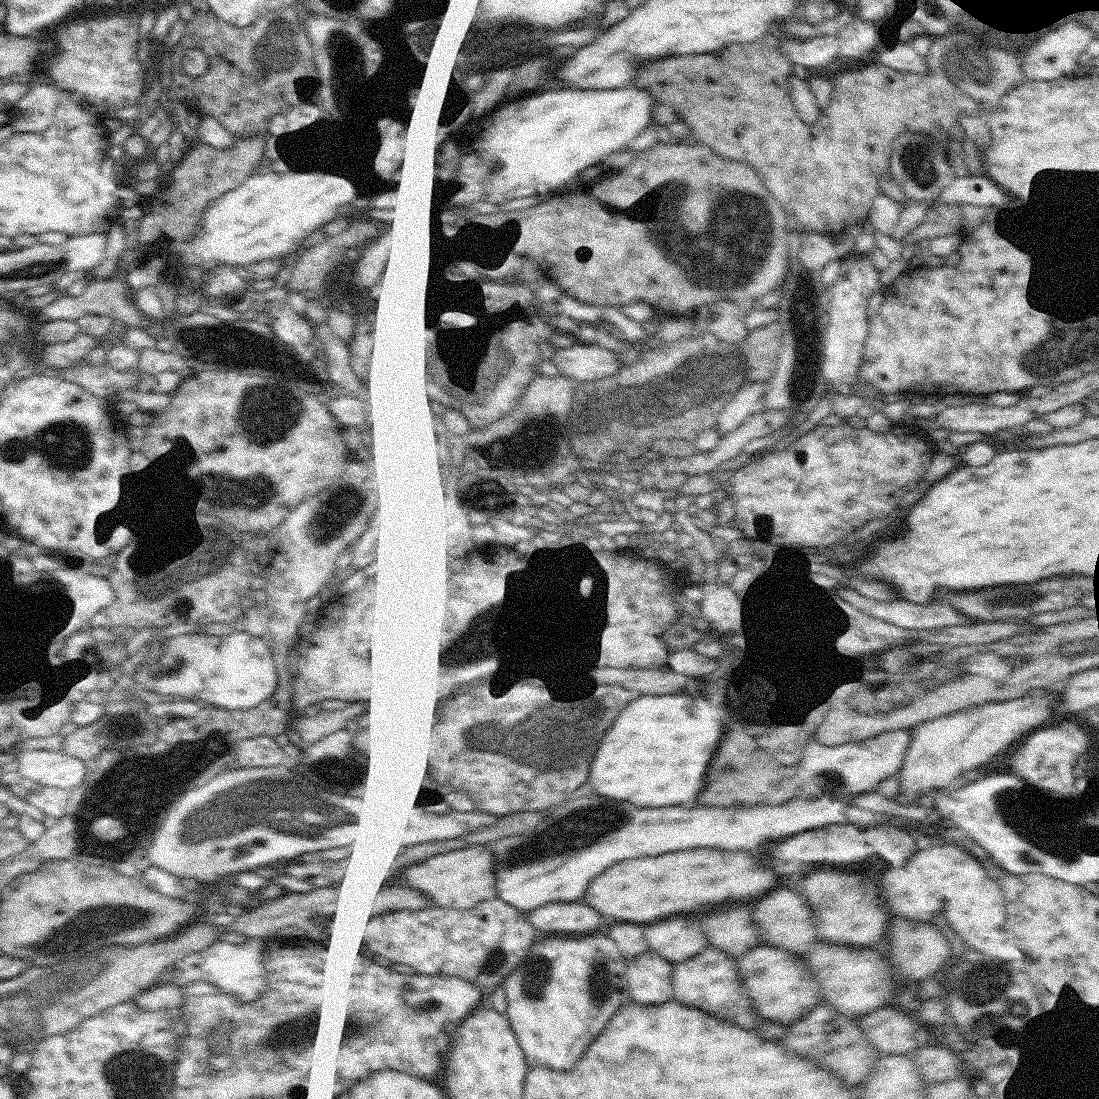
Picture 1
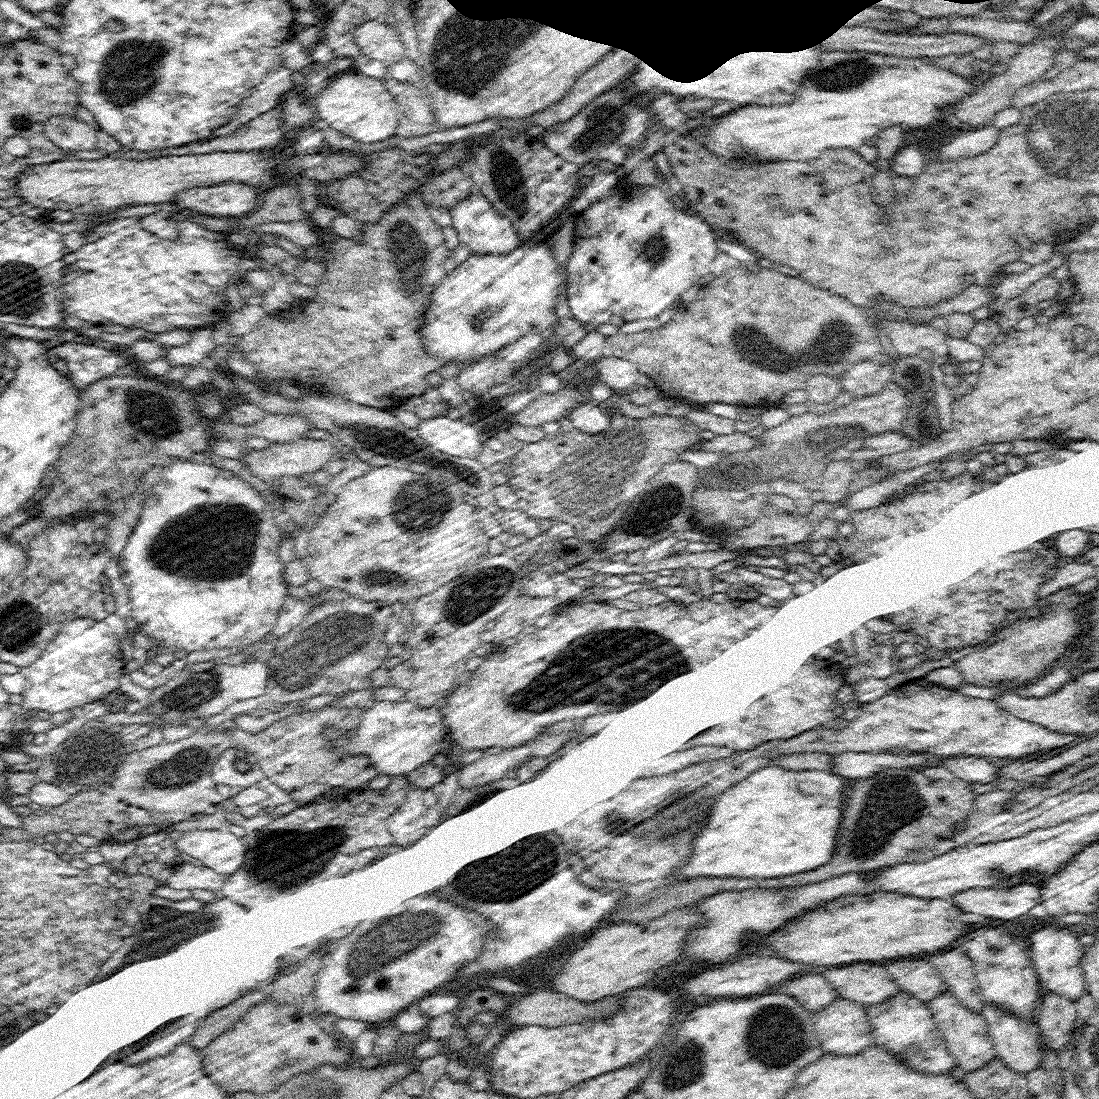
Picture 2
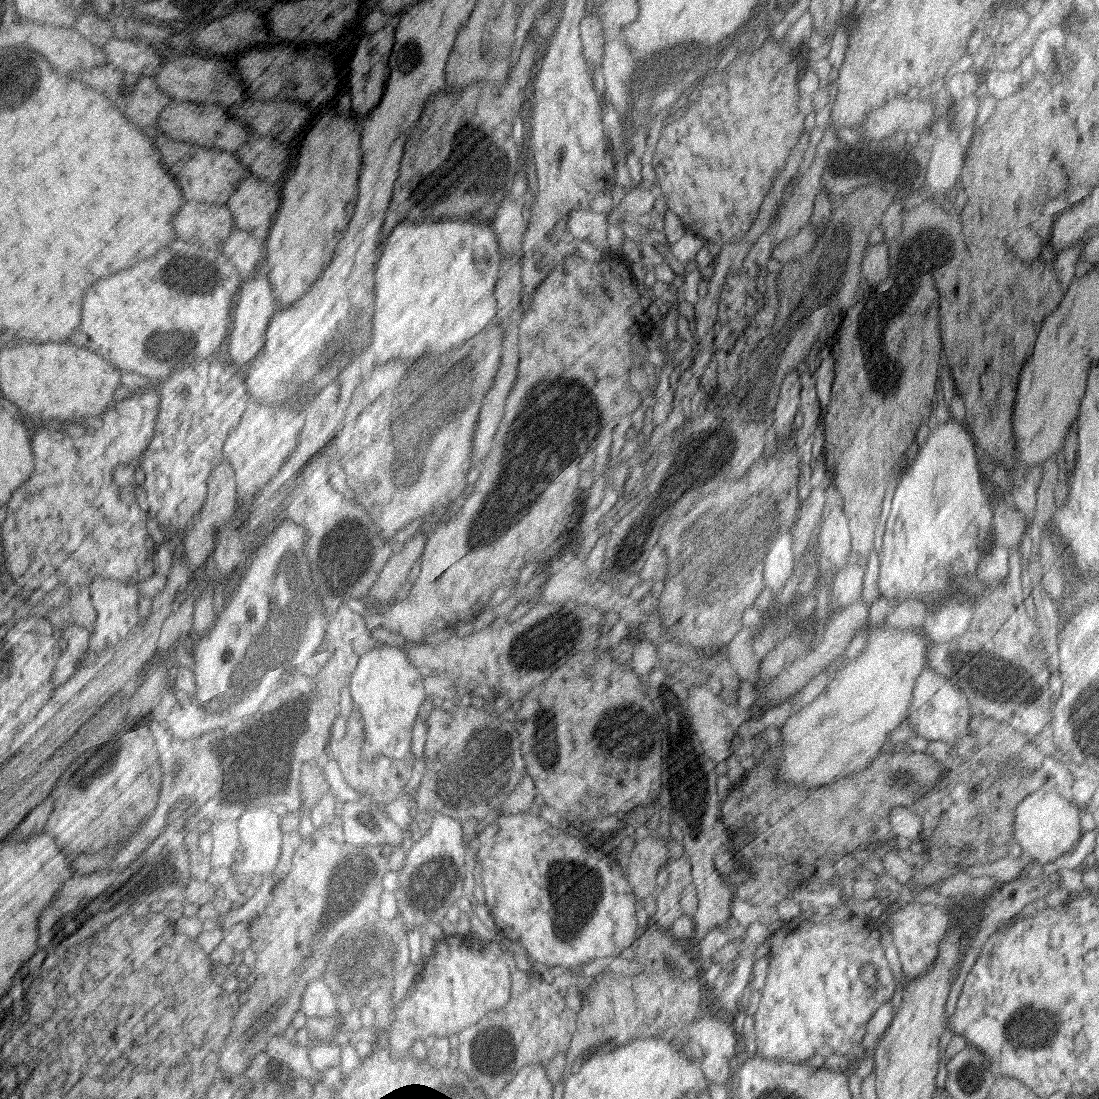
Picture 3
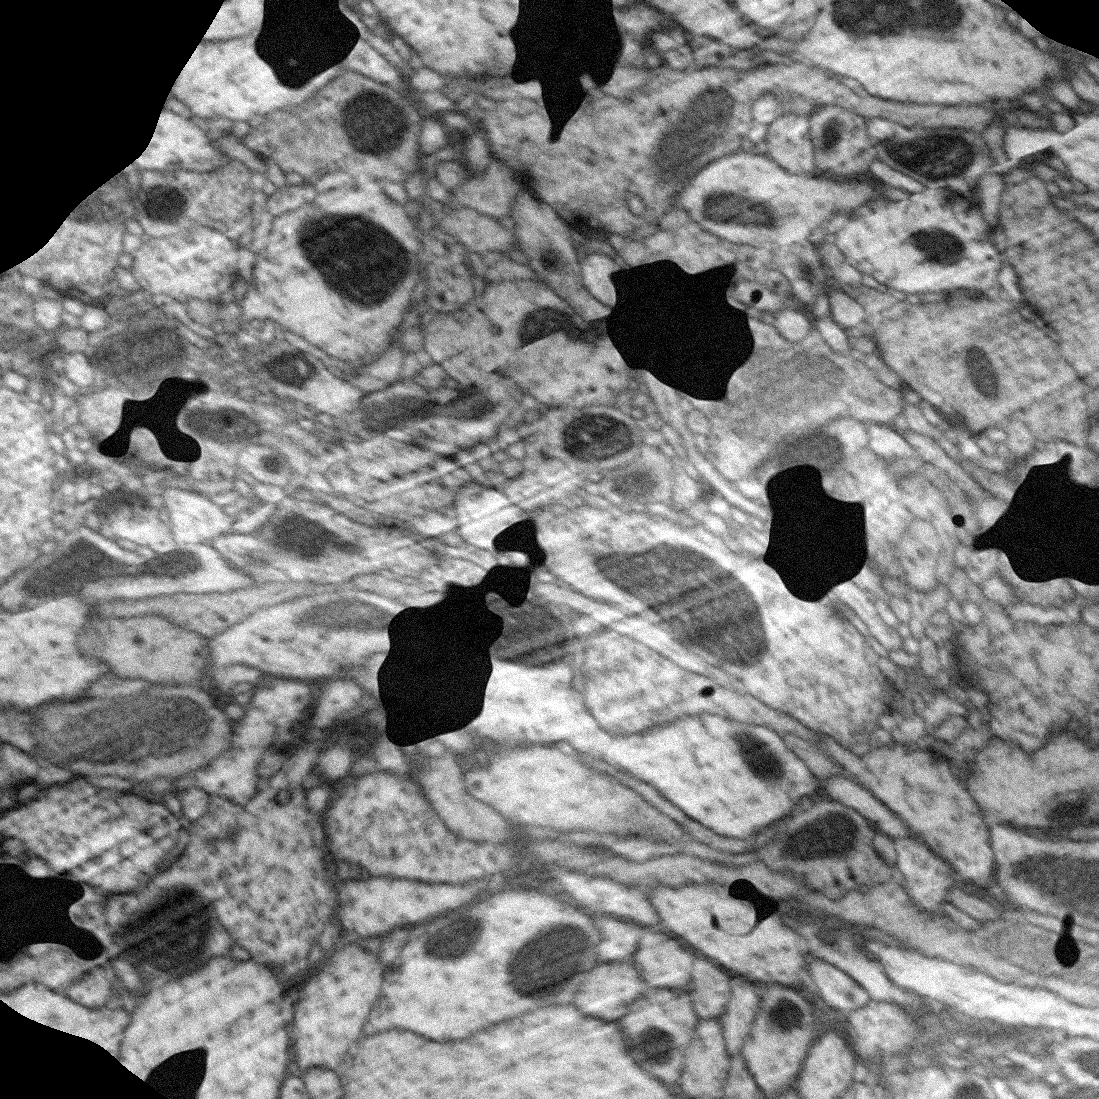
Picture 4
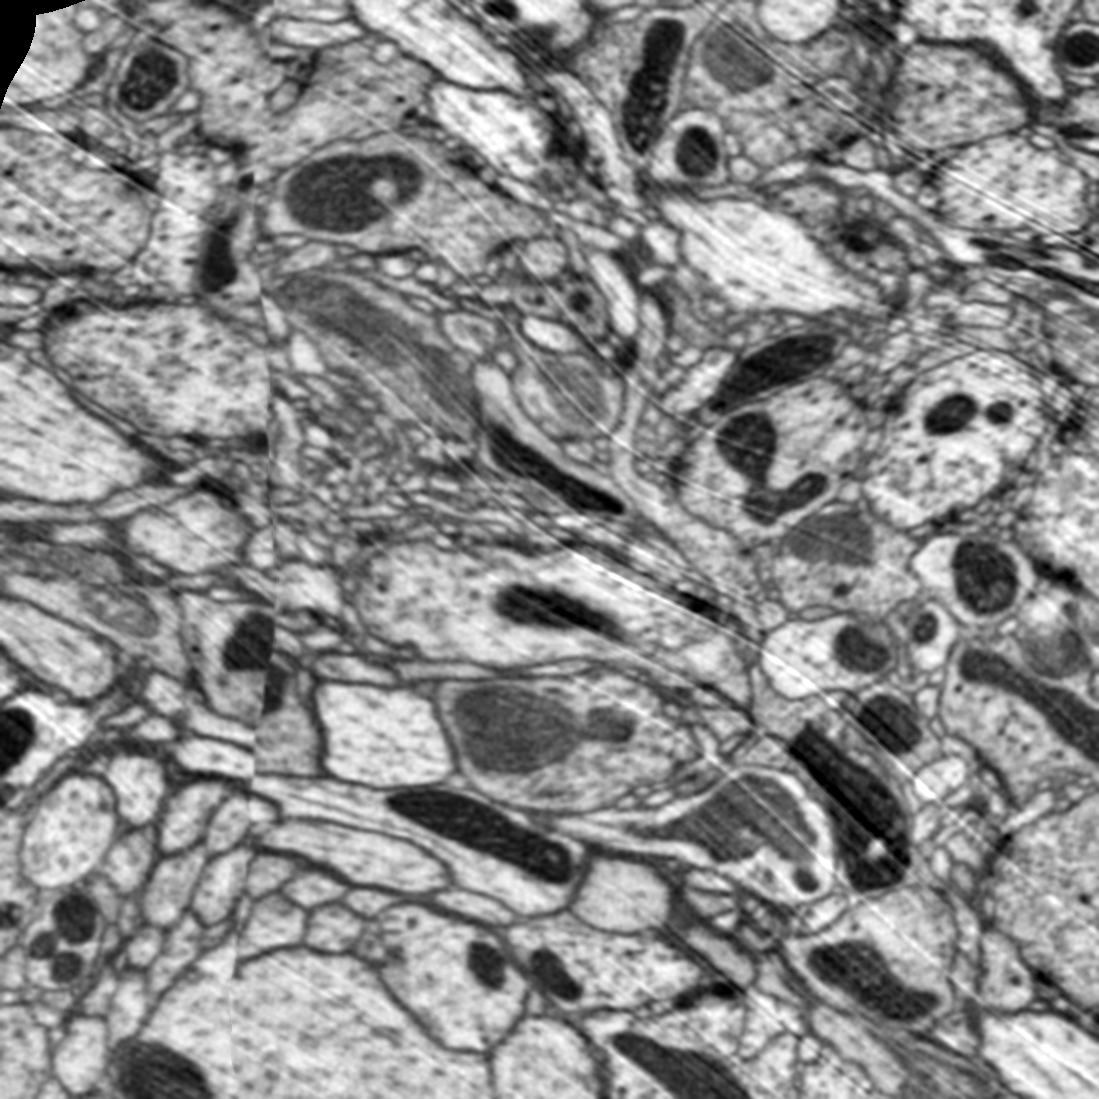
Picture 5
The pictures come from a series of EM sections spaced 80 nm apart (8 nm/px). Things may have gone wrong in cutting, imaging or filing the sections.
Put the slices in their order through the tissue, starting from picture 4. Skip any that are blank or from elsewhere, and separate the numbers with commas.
4, 2, 3, 1, 5

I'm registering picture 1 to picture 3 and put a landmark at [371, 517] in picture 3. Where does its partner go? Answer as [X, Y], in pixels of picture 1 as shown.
[439, 760]

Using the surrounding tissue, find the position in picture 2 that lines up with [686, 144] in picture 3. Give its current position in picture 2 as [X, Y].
[966, 619]

